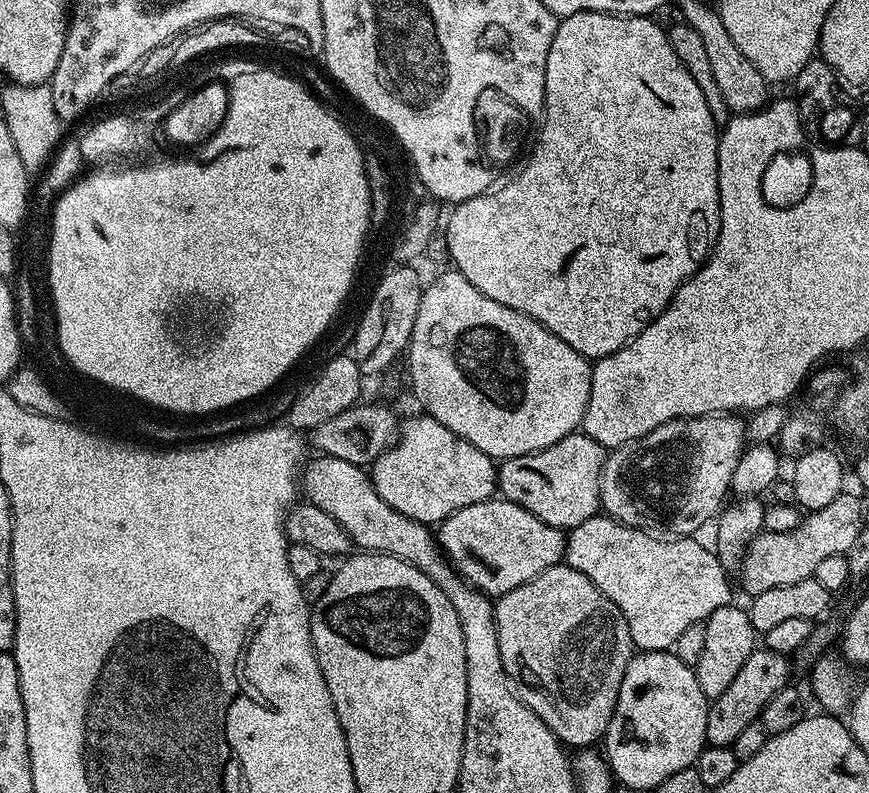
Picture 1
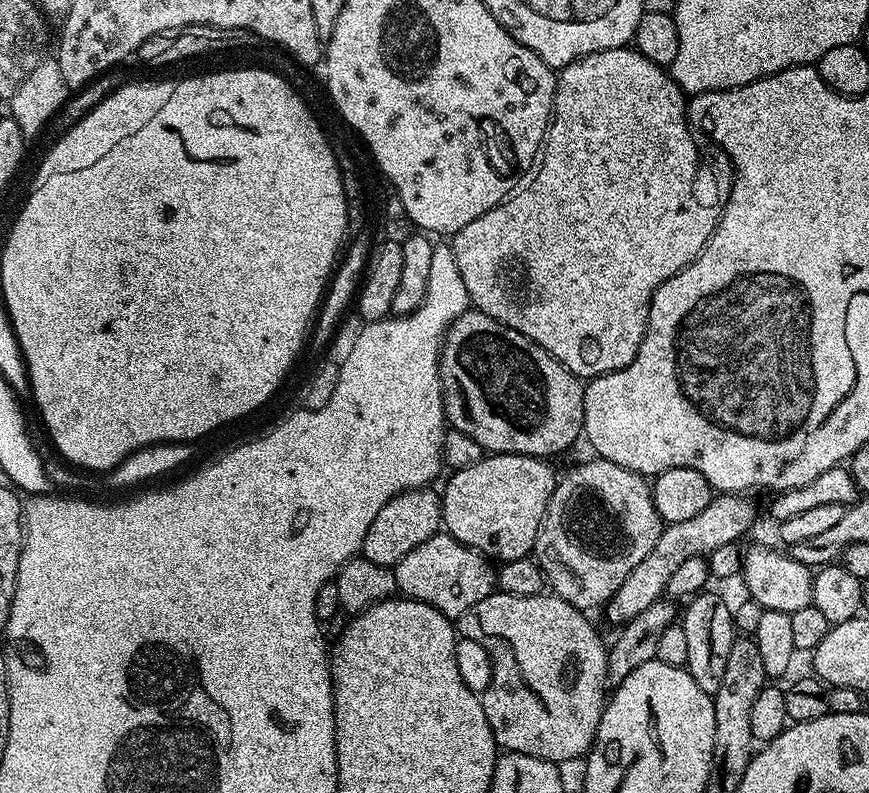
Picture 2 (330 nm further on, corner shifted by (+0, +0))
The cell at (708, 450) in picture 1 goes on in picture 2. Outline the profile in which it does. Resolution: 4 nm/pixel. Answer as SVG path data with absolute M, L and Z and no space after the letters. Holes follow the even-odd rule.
M591 459L559 477L554 494L546 506L540 536L534 549L540 559L541 572L551 573L552 564L572 572L576 584L560 584L554 588L554 592L581 610L596 608L599 604L600 607L607 605L618 586L626 582L630 570L634 570L634 566L638 566L638 562L642 562L642 558L654 550L654 542L658 542L662 527L660 515L652 501L652 485L645 477L609 460Z

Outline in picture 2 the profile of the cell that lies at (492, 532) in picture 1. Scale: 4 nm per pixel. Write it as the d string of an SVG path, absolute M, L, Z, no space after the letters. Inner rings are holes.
M443 530L414 546L406 558L396 563L394 571L396 587L407 599L426 602L449 618L466 614L474 602L482 602L482 598L490 595L498 584L498 572L489 557L467 548Z

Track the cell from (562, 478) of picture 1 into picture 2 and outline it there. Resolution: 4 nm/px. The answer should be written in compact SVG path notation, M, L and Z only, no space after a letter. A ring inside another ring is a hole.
M498 452L485 455L474 466L455 469L440 496L443 531L496 562L528 556L536 547L546 506L558 483L558 472L548 464L538 456Z

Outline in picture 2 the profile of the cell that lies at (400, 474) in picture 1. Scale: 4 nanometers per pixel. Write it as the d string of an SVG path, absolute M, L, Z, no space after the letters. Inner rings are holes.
M431 487L411 488L386 502L382 510L378 510L378 518L370 522L370 530L366 530L366 538L362 542L360 552L363 559L374 562L378 566L392 568L414 546L426 542L426 538L435 536L442 528L442 510L440 509L440 496L432 493Z

